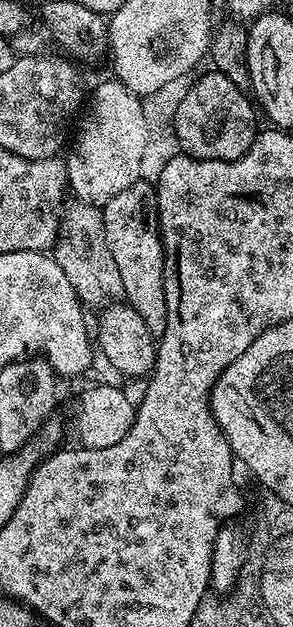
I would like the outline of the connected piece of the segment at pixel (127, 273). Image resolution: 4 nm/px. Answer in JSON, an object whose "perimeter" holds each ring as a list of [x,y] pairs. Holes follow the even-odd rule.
{"perimeter":[[[139,179],[136,187],[128,187],[126,195],[116,195],[110,201],[120,209],[120,213],[112,213],[107,205],[101,206],[104,221],[104,231],[107,233],[108,249],[112,258],[119,267],[121,282],[123,284],[123,298],[125,304],[132,308],[148,323],[148,331],[155,339],[162,336],[166,326],[166,304],[164,303],[164,251],[162,250],[162,239],[154,237],[155,231],[146,229],[144,223],[136,225],[124,225],[124,217],[136,215],[138,209],[138,195],[140,191],[156,191],[155,186],[149,180]],[[126,207],[132,209],[132,213],[124,211]],[[140,235],[140,239],[138,239]]]}

